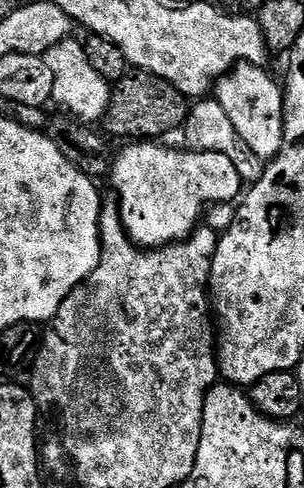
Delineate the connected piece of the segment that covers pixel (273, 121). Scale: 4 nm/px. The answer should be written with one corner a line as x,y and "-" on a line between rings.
242,65
233,68
228,75
217,80
214,98
230,117
230,122
245,145
263,161
269,161
282,149
283,145
283,101
281,84
262,73
259,66

